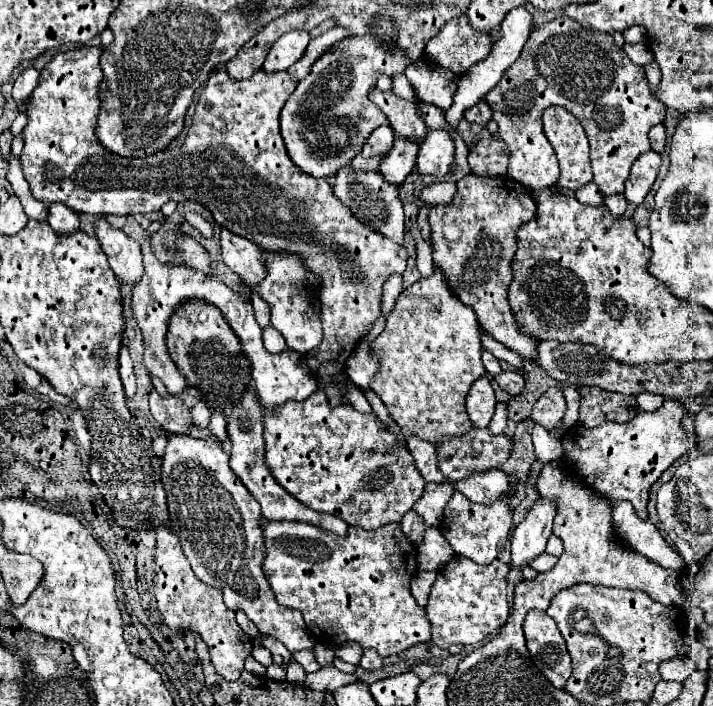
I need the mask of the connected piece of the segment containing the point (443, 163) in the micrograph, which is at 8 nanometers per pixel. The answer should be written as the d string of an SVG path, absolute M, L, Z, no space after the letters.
M430 131L418 151L418 173L444 177L454 161L454 141L446 131Z

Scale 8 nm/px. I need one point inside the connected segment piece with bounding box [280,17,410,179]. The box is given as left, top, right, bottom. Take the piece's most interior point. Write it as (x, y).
(324, 124)

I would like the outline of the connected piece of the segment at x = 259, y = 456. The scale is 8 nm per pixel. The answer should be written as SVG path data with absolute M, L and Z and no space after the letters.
M246 389L242 393L240 401L236 401L232 405L232 413L228 415L226 431L228 431L228 439L232 443L232 447L230 447L230 467L240 477L240 481L250 491L250 495L260 503L262 517L268 519L268 521L302 521L302 523L312 523L312 525L316 525L320 529L326 529L326 531L332 531L336 535L346 535L348 533L348 525L340 517L328 515L328 513L318 513L318 511L308 511L308 507L304 507L300 501L292 499L292 495L288 495L288 491L284 491L272 479L268 467L264 465L262 429L264 429L264 409L260 407L260 401L256 399L256 391Z

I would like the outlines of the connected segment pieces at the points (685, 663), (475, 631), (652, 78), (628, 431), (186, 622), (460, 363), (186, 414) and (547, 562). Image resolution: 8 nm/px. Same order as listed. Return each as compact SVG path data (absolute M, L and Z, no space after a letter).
M676 657L670 661L660 663L660 675L666 681L684 681L688 673L694 671L694 661L692 657Z
M456 555L442 571L430 591L426 615L432 625L432 643L448 649L454 643L476 645L492 637L508 619L510 605L506 599L508 567L498 559L492 565L476 565L462 555Z
M652 61L648 67L644 67L644 73L646 73L646 79L648 79L648 83L650 83L650 89L656 91L658 81L660 81L660 69L658 69L658 63Z
M666 399L654 413L638 413L628 423L604 423L594 429L574 425L562 435L566 447L564 465L568 471L592 489L612 497L628 499L636 507L640 519L646 519L648 491L652 483L684 453L696 447L696 439L684 431L686 409L680 401Z
M160 527L156 531L156 549L154 549L154 563L156 563L156 579L154 579L154 599L156 607L164 619L164 623L178 635L188 631L198 633L198 637L208 645L210 659L226 681L236 681L244 671L244 661L252 653L252 639L238 627L234 611L230 611L222 601L222 591L202 583L190 569L190 563L182 551L180 539Z
M440 271L428 279L416 281L400 293L384 331L376 341L372 341L372 351L376 351L380 369L372 377L370 389L374 389L382 399L388 415L400 425L404 437L416 435L432 445L438 445L444 437L460 437L472 429L472 421L468 419L464 403L472 383L486 373L480 359L480 327L472 307L466 307L450 293Z
M156 389L150 391L150 413L158 421L158 425L168 433L190 433L194 425L190 409L180 397L160 397Z
M544 553L544 555L538 555L536 559L534 559L534 569L538 571L538 573L544 573L544 571L548 571L552 565L554 565L554 561L558 561L556 557L550 557L548 553Z

